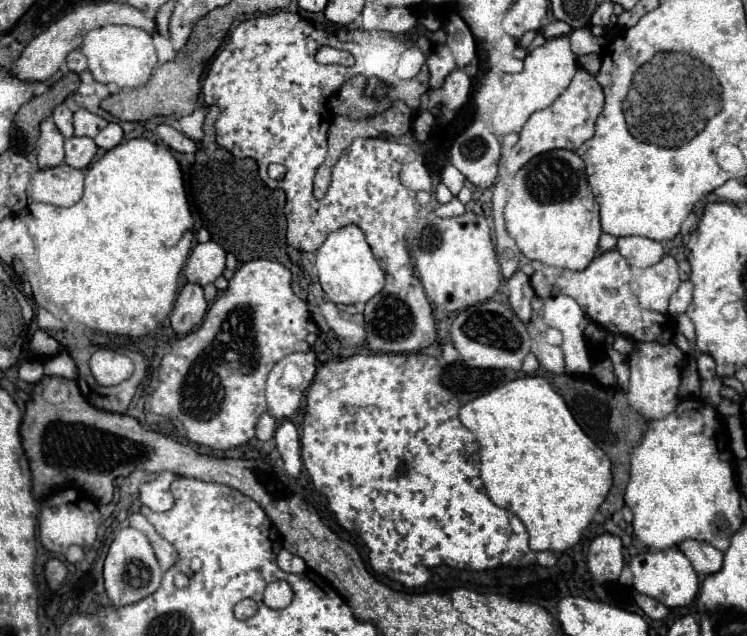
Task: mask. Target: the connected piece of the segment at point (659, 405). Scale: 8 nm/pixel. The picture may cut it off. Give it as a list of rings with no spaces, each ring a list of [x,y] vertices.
[[[638,342],[630,356],[630,386],[628,404],[640,412],[646,420],[668,416],[678,406],[678,386],[680,386],[680,366],[686,354],[676,344],[642,344]]]

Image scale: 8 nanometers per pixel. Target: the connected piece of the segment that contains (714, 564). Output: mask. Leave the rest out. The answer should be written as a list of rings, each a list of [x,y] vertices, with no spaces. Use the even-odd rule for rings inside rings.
[[[684,540],[678,548],[688,556],[688,560],[692,562],[692,566],[698,574],[708,576],[708,574],[720,572],[724,554],[720,550],[716,550],[714,546],[710,546],[706,542],[698,542],[698,540]]]

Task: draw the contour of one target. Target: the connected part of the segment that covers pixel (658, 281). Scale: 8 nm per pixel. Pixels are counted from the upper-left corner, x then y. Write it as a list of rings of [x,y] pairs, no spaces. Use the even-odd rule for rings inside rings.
[[[664,254],[654,266],[634,270],[632,276],[632,292],[640,306],[662,314],[668,312],[668,300],[678,290],[678,284],[678,262],[670,254]]]

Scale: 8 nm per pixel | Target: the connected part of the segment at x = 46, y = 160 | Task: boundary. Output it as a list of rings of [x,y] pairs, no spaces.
[[[48,118],[40,124],[38,138],[38,166],[52,168],[54,164],[64,162],[64,136],[58,132],[56,124]]]

